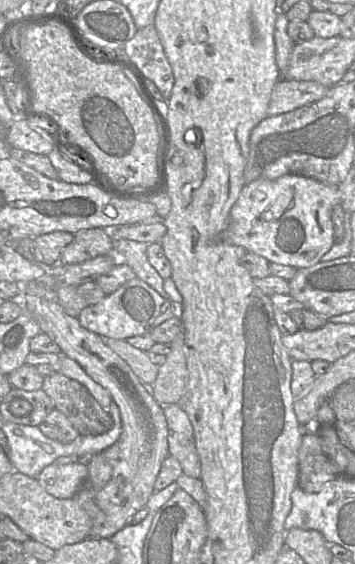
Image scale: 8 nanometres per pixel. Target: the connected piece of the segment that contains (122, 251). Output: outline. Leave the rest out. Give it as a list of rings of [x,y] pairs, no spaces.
[[[118,239],[114,241],[112,254],[118,257],[123,264],[130,266],[136,277],[146,282],[163,297],[168,297],[163,289],[164,279],[149,262],[147,248],[148,243],[145,242]]]

